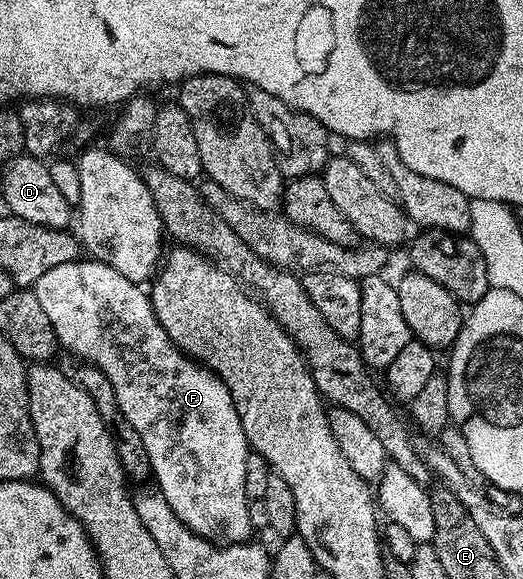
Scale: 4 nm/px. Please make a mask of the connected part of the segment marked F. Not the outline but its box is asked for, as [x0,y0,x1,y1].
[32,260,254,543]

